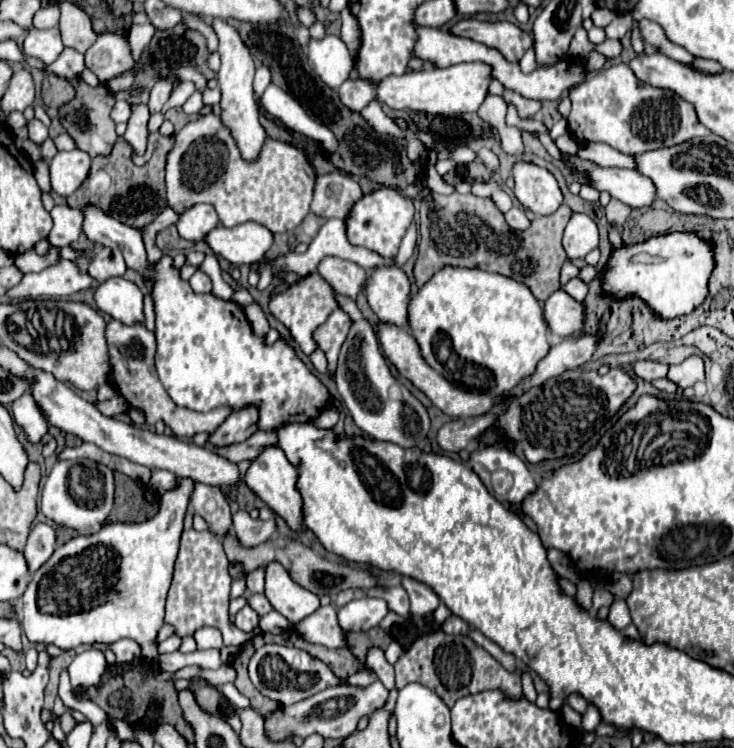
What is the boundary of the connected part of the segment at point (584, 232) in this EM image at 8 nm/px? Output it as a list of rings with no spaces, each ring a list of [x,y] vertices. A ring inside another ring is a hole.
[[[572,214],[570,222],[564,228],[562,244],[570,260],[584,258],[590,250],[598,248],[596,222],[586,214]]]

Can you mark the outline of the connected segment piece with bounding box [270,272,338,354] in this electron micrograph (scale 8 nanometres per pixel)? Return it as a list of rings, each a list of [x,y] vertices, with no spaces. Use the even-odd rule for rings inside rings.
[[[318,272],[306,276],[304,280],[300,280],[300,284],[296,284],[296,286],[284,290],[284,292],[278,292],[278,294],[270,300],[270,314],[288,328],[292,340],[302,348],[304,354],[310,354],[310,352],[316,350],[316,342],[312,340],[312,332],[314,332],[314,330],[328,318],[328,314],[330,314],[332,310],[336,310],[336,308],[338,308],[338,304],[336,304],[336,300],[334,300],[334,288],[332,288],[326,280],[322,280],[322,276],[320,276]]]

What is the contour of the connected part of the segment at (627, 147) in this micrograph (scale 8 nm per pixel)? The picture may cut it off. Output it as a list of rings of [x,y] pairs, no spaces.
[[[614,64],[586,76],[570,90],[570,100],[572,112],[568,116],[568,126],[576,142],[604,142],[632,156],[636,156],[636,152],[648,152],[710,134],[710,130],[700,124],[690,102],[672,90],[640,82],[626,64]]]

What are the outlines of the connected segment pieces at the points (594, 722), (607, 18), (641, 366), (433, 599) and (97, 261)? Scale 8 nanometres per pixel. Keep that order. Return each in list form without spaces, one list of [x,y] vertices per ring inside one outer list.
[[[588,704],[580,728],[582,728],[584,732],[588,732],[588,730],[594,730],[598,724],[600,724],[600,710],[598,710],[594,704]]]
[[[596,8],[596,10],[592,12],[592,20],[594,20],[594,24],[600,26],[600,28],[606,28],[606,26],[612,22],[612,18],[614,18],[614,12],[608,10],[608,8]]]
[[[640,360],[640,362],[634,364],[634,372],[636,372],[640,378],[652,382],[652,380],[664,378],[664,376],[668,374],[668,364],[652,362],[652,360]]]
[[[402,578],[402,586],[410,596],[412,616],[426,616],[438,608],[440,598],[436,596],[436,592],[430,586],[420,584],[418,580],[412,580],[412,578]]]
[[[98,248],[94,260],[88,266],[88,274],[98,282],[104,282],[112,276],[124,276],[124,272],[126,264],[118,248]]]

